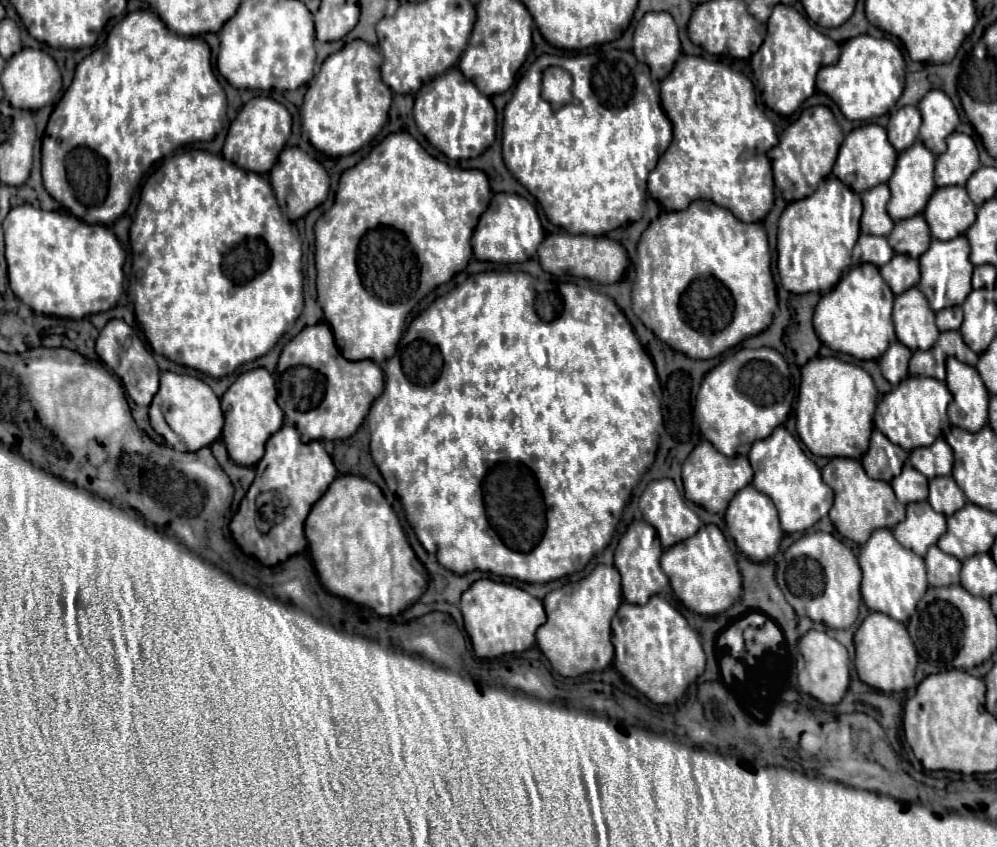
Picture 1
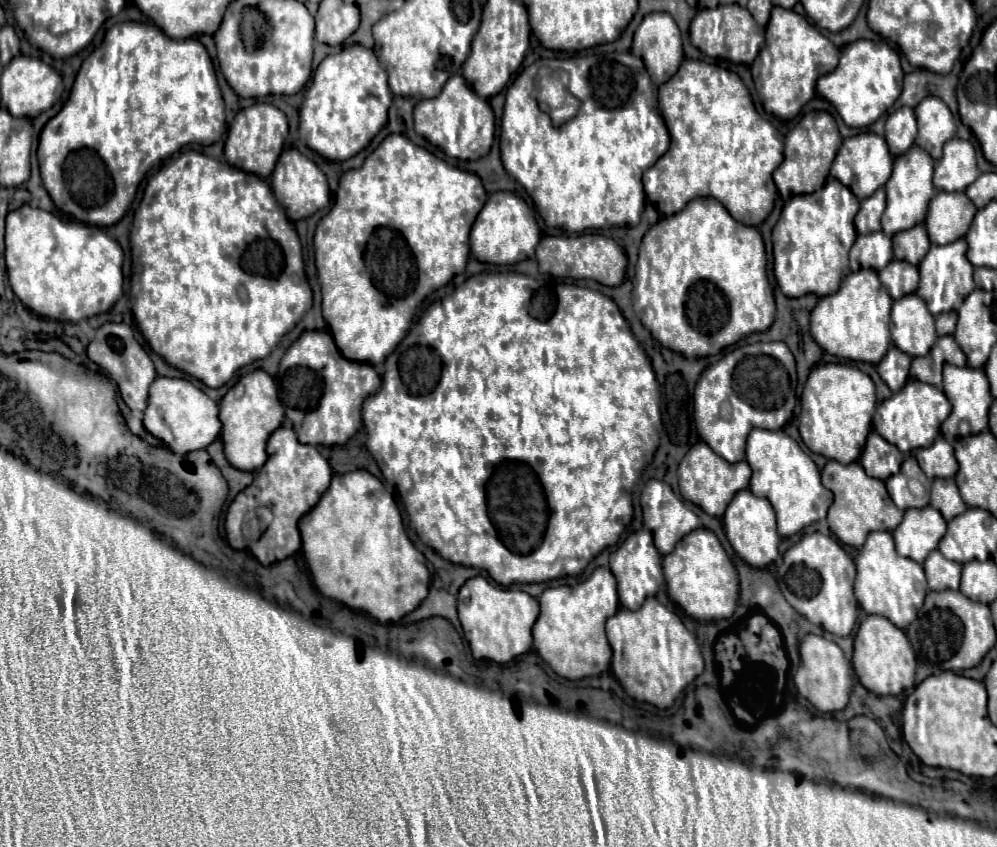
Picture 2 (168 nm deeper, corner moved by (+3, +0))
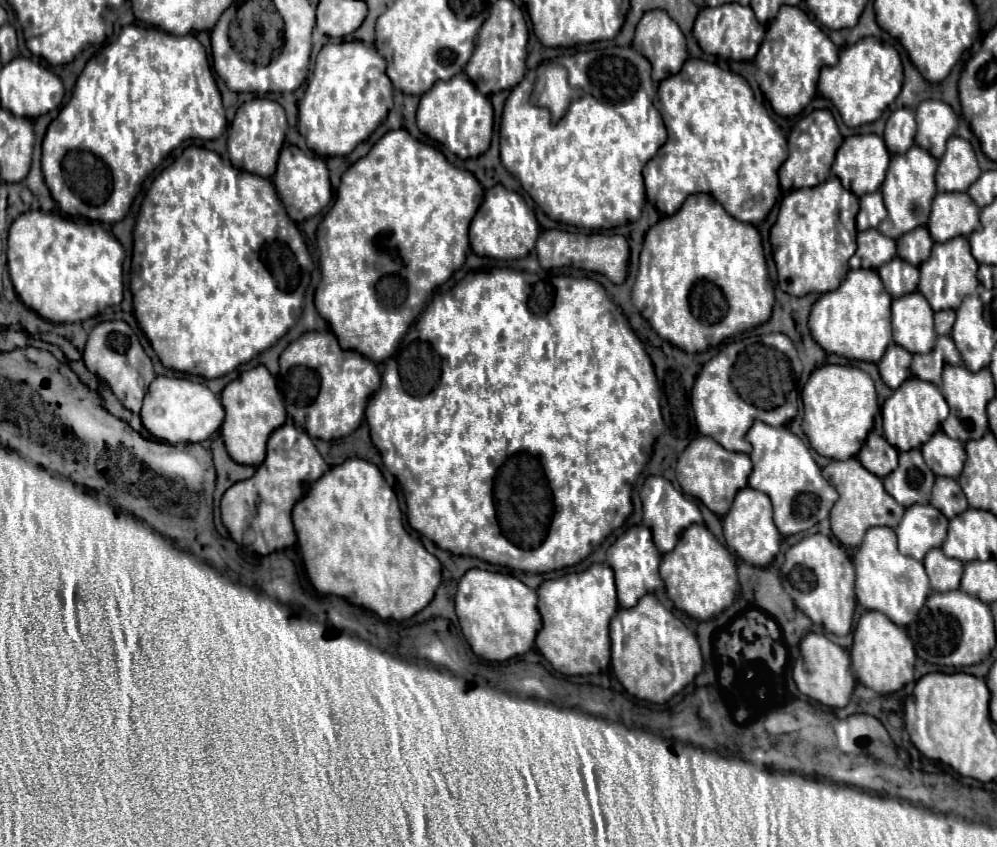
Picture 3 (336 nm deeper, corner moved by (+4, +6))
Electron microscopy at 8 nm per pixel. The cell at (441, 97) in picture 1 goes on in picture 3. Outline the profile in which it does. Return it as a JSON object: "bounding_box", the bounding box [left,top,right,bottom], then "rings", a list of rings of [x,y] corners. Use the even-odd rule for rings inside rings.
{"bounding_box":[417,73,493,159],"rings":[[[459,73],[451,81],[439,81],[439,85],[433,85],[431,91],[421,95],[417,109],[417,127],[461,159],[479,157],[491,143],[493,107],[489,99],[481,95],[463,73]]]}

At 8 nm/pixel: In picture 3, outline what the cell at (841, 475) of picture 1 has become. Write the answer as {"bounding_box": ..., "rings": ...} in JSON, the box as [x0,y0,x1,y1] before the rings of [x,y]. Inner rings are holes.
{"bounding_box":[823,457,905,547],"rings":[[[855,457],[847,459],[847,461],[831,461],[825,469],[823,469],[823,477],[827,481],[831,481],[831,485],[835,485],[839,499],[833,505],[829,519],[831,519],[831,531],[833,535],[849,547],[857,547],[865,535],[865,531],[873,525],[885,525],[895,529],[905,513],[905,507],[899,505],[885,489],[883,489],[883,481],[879,477],[875,477],[871,471],[867,471]]]}

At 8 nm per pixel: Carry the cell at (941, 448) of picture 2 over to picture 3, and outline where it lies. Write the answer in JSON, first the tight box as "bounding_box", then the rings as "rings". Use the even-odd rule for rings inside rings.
{"bounding_box":[921,431,965,479],"rings":[[[937,431],[931,437],[931,441],[927,441],[921,447],[921,451],[923,451],[923,457],[927,461],[927,467],[935,475],[957,479],[959,473],[963,471],[963,465],[961,465],[961,461],[965,461],[963,443],[947,437],[943,431]]]}

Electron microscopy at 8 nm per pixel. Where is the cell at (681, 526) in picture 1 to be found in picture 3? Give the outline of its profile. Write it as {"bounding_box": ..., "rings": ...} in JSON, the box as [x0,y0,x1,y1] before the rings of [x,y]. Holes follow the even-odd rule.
{"bounding_box":[641,477,703,553],"rings":[[[647,477],[641,489],[641,501],[643,501],[643,525],[647,525],[653,533],[653,541],[661,553],[669,553],[675,547],[675,541],[679,539],[679,533],[687,529],[687,525],[693,523],[703,523],[699,507],[687,499],[683,493],[679,493],[671,481],[665,477]]]}

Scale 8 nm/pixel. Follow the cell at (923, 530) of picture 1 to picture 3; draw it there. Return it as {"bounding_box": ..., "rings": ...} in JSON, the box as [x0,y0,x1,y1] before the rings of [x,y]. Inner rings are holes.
{"bounding_box":[895,505,947,559],"rings":[[[911,505],[895,529],[899,551],[913,559],[923,559],[933,547],[941,547],[947,535],[947,517],[933,505]]]}

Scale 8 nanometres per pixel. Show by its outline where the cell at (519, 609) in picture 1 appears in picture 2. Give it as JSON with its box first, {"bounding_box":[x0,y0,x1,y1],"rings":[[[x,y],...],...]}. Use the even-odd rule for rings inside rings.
{"bounding_box":[458,577,538,663],"rings":[[[484,577],[468,579],[458,593],[458,617],[476,659],[508,663],[532,647],[532,625],[538,619],[538,599],[516,589],[498,589]]]}

